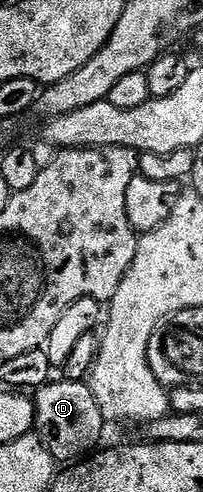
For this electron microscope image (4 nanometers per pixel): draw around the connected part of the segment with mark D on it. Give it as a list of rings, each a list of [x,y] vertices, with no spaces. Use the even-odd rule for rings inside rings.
[[[66,378],[60,382],[50,381],[37,388],[33,399],[37,418],[35,431],[49,448],[50,460],[58,464],[61,462],[61,465],[72,465],[94,454],[102,446],[101,434],[105,431],[107,415],[99,401],[95,401],[95,393],[88,382],[76,383]]]

